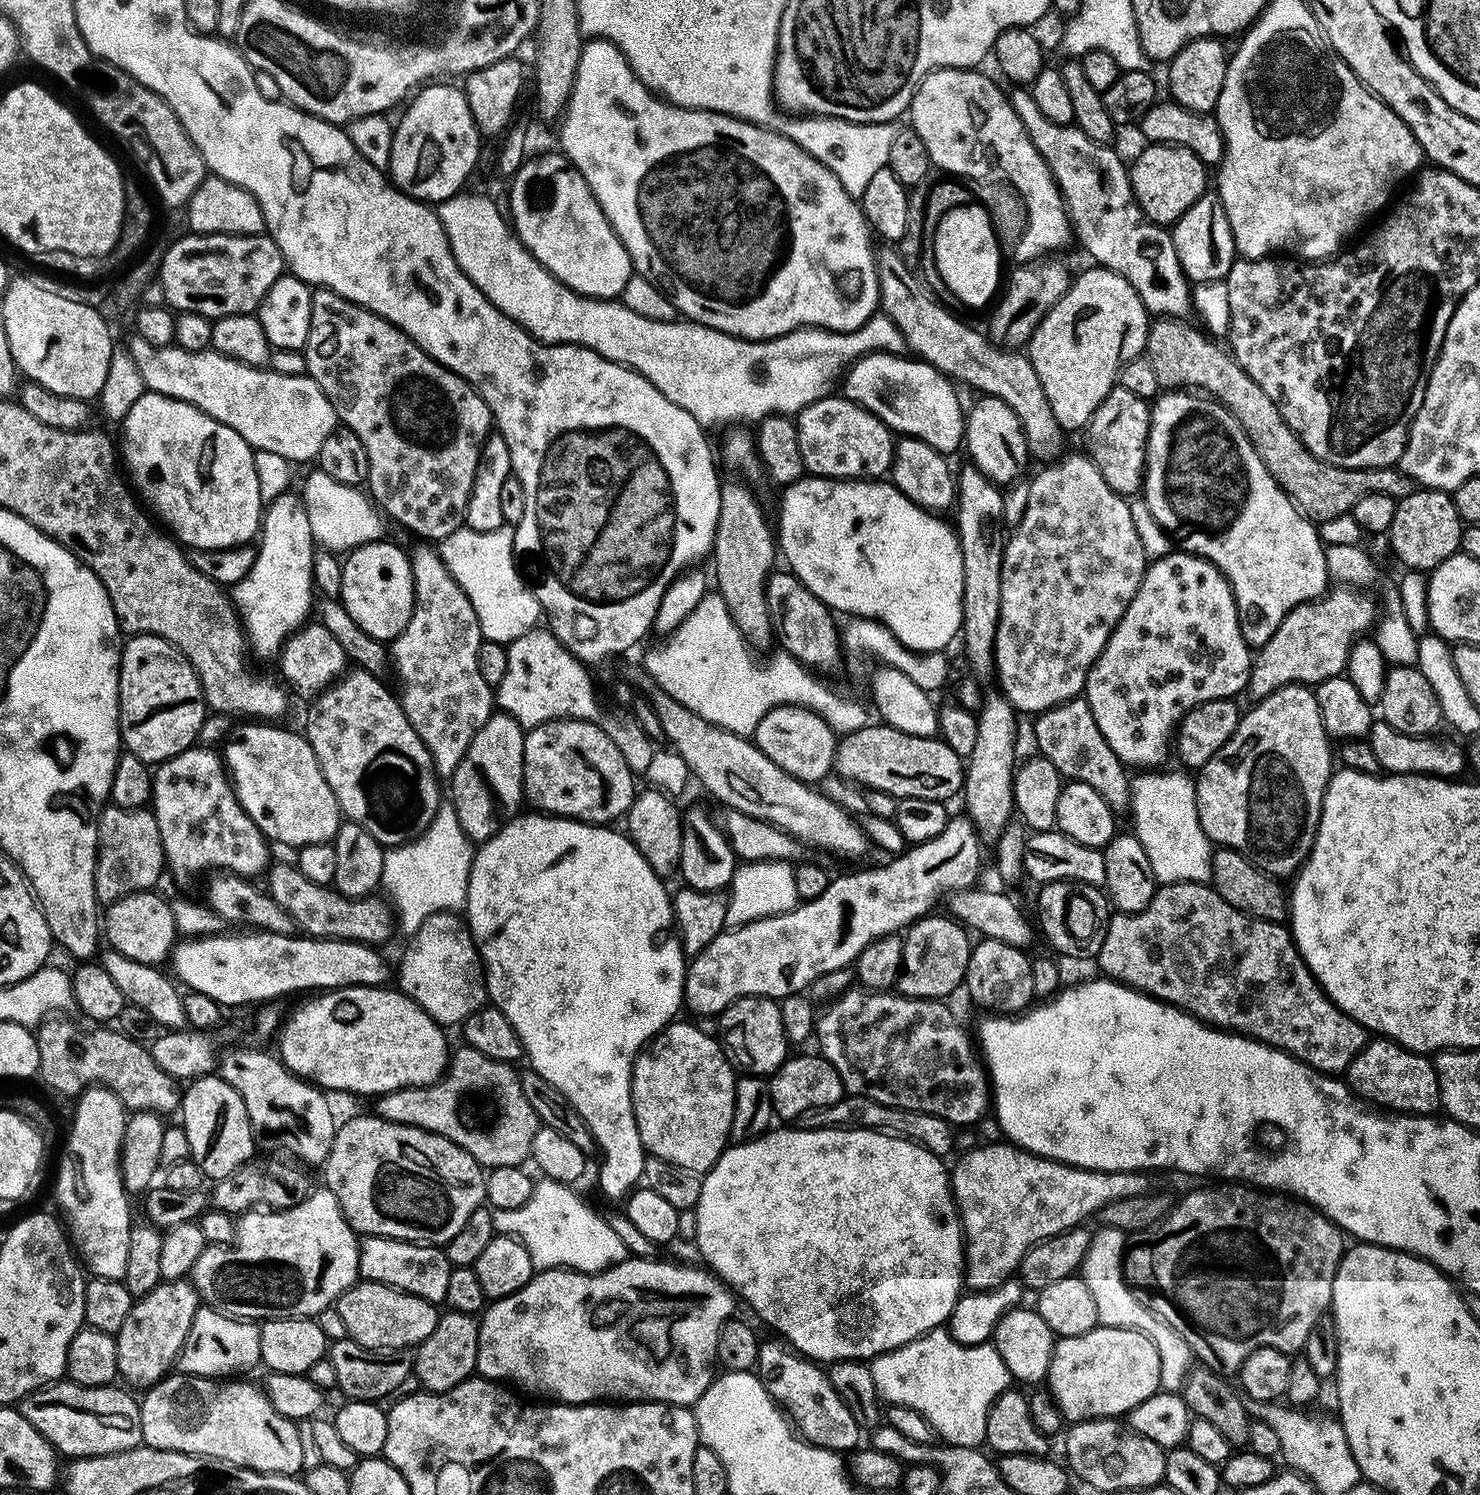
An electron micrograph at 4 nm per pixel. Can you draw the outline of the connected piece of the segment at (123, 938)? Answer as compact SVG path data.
M155 891L139 892L133 896L122 898L107 909L102 920L102 928L111 951L126 954L126 958L134 958L134 962L164 966L178 944L178 933L174 922L174 908Z

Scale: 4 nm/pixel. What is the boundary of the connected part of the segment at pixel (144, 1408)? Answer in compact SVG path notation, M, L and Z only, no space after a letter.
M172 1374L167 1378L155 1384L154 1387L147 1389L146 1395L143 1397L140 1413L142 1414L142 1434L144 1435L144 1444L152 1447L159 1452L178 1449L182 1454L187 1456L205 1456L211 1460L221 1460L222 1462L230 1462L234 1466L242 1466L249 1468L255 1472L275 1472L278 1476L295 1476L299 1477L305 1471L304 1464L304 1444L306 1448L306 1440L300 1437L297 1421L282 1418L282 1414L278 1414L278 1410L274 1410L274 1406L270 1402L267 1391L255 1388L252 1384L236 1384L240 1382L221 1382L216 1378L207 1376L186 1376L183 1374Z

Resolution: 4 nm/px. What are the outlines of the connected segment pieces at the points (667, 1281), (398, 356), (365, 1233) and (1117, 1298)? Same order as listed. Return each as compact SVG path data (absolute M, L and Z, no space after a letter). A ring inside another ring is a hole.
M629 1258L623 1264L616 1265L606 1272L589 1274L571 1270L544 1270L532 1277L518 1294L505 1300L495 1301L483 1313L480 1320L480 1345L478 1346L477 1373L485 1380L507 1382L525 1393L537 1392L537 1397L547 1398L562 1404L594 1404L597 1402L647 1402L650 1404L674 1404L677 1406L695 1406L712 1385L714 1373L712 1364L717 1363L718 1338L725 1324L737 1315L737 1297L731 1288L711 1271L700 1268L687 1268L684 1264L667 1264L661 1258Z
M329 288L313 291L312 326L308 335L308 344L304 347L303 353L308 363L308 375L312 377L314 382L318 382L318 386L322 386L322 390L330 398L330 402L336 405L339 423L354 434L358 434L358 438L362 438L362 446L366 446L366 454L370 458L367 487L370 489L370 495L381 513L389 521L397 520L402 527L409 528L416 536L421 536L424 539L421 541L424 542L442 542L446 538L450 538L450 534L454 534L465 527L468 503L471 502L472 491L475 490L476 475L479 472L484 447L494 428L490 406L480 396L479 392L475 388L471 388L458 374L454 374L449 368L444 368L434 358L425 354L402 329L390 323L386 317L380 316L377 312L372 312L369 308L364 308L361 304L355 304L346 298L342 298L337 292L330 291ZM344 308L348 308L348 316L344 316L344 324L336 324L336 320L340 320L340 312L344 312Z
M375 1115L360 1116L357 1120L352 1120L349 1124L341 1123L336 1130L334 1138L334 1146L330 1150L328 1160L322 1166L324 1172L324 1180L327 1191L334 1194L334 1198L338 1198L338 1202L342 1206L344 1216L350 1222L350 1226L361 1237L381 1236L387 1240L402 1240L405 1244L426 1244L429 1246L447 1246L454 1238L458 1238L458 1234L462 1234L462 1230L466 1226L466 1222L470 1222L470 1218L479 1208L485 1207L487 1196L487 1179L485 1169L476 1161L471 1152L462 1150L454 1142L450 1142L441 1136L435 1136L433 1132L427 1132L421 1128L411 1128L405 1124L391 1124L385 1120L377 1118Z
M1101 1227L1092 1237L1092 1244L1089 1246L1088 1253L1084 1258L1082 1265L1082 1278L1086 1286L1090 1286L1090 1294L1094 1294L1094 1303L1098 1306L1098 1318L1101 1325L1105 1328L1117 1328L1118 1330L1130 1330L1131 1332L1141 1332L1154 1346L1160 1355L1160 1386L1163 1391L1179 1393L1188 1381L1188 1373L1194 1367L1194 1357L1186 1338L1172 1329L1166 1321L1156 1316L1149 1308L1142 1306L1138 1302L1136 1293L1129 1288L1128 1283L1124 1280L1124 1254L1126 1251L1125 1233L1114 1230L1113 1228Z

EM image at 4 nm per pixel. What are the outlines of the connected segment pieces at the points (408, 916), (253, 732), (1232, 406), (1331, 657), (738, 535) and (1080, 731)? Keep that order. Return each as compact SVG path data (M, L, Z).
M441 803L435 822L422 837L424 852L392 850L386 855L383 891L398 913L398 928L402 933L415 934L432 916L443 912L459 913L468 902L468 883L472 877L474 845L458 822L456 807Z
M244 722L241 724L244 724L241 728L240 725L233 727L230 739L223 745L222 755L228 774L232 778L232 787L236 790L236 797L244 808L244 815L254 818L254 822L260 827L262 834L268 837L269 841L276 843L277 840L278 843L285 844L286 847L293 848L293 850L299 850L306 846L314 846L315 844L332 844L342 823L340 803L338 798L334 798L334 790L330 790L330 782L326 782L326 774L322 774L322 766L318 762L318 758L314 754L308 739L301 735L301 733L299 736L296 732L287 732L286 729L280 728L284 726L269 726L264 722Z
M1160 318L1149 327L1146 359L1154 366L1154 374L1158 374L1161 389L1203 390L1212 399L1219 400L1224 407L1230 409L1234 419L1246 430L1250 442L1255 446L1256 453L1262 458L1274 482L1278 482L1281 490L1296 504L1297 510L1303 516L1307 516L1313 524L1323 526L1331 520L1340 520L1343 516L1345 519L1352 513L1354 506L1358 506L1358 502L1362 502L1362 498L1370 494L1386 494L1399 502L1410 498L1418 491L1418 485L1396 468L1335 468L1314 458L1314 454L1310 454L1310 450L1304 448L1304 443L1300 441L1298 434L1294 434L1294 430L1286 426L1286 418L1282 418L1278 406L1270 402L1266 390L1262 390L1262 386L1258 386L1258 382L1254 382L1254 378L1250 378L1250 374L1242 370L1242 366L1231 351L1227 347L1219 348L1216 345L1219 343L1211 335L1203 331L1200 333L1184 323L1188 322L1180 318Z
M1340 586L1310 604L1299 604L1285 616L1274 638L1255 653L1247 695L1259 702L1291 684L1317 686L1328 679L1343 677L1348 671L1353 648L1361 638L1367 637L1364 636L1367 632L1369 635L1373 631L1378 620L1377 601L1375 604L1368 596L1351 587Z
M728 484L721 487L722 510L718 518L718 530L716 531L716 547L714 549L714 561L716 560L716 576L714 572L714 584L718 587L719 596L724 599L726 606L730 610L730 618L738 626L738 630L744 639L748 641L753 649L761 650L768 643L773 643L774 629L770 618L770 606L766 602L766 586L770 573L777 567L778 560L778 540L774 535L774 528L768 525L768 516L764 513L762 505L756 501L756 496L747 488L749 485Z
M1087 699L1067 700L1057 708L1041 712L1036 720L1036 744L1039 755L1045 756L1054 766L1058 766L1065 781L1085 784L1090 790L1098 790L1112 811L1120 814L1132 803L1132 780L1126 771L1126 765L1110 750L1110 742L1102 738L1102 730L1098 730L1098 722L1094 722L1094 714L1090 710Z

